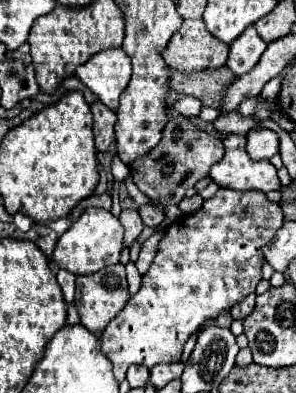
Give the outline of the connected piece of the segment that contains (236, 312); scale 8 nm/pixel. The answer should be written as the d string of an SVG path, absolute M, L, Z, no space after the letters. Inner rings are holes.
M251 293L251 295L247 295L241 303L237 303L237 305L233 305L231 307L231 315L233 315L233 319L245 319L251 311L253 311L253 307L255 307L255 293Z

